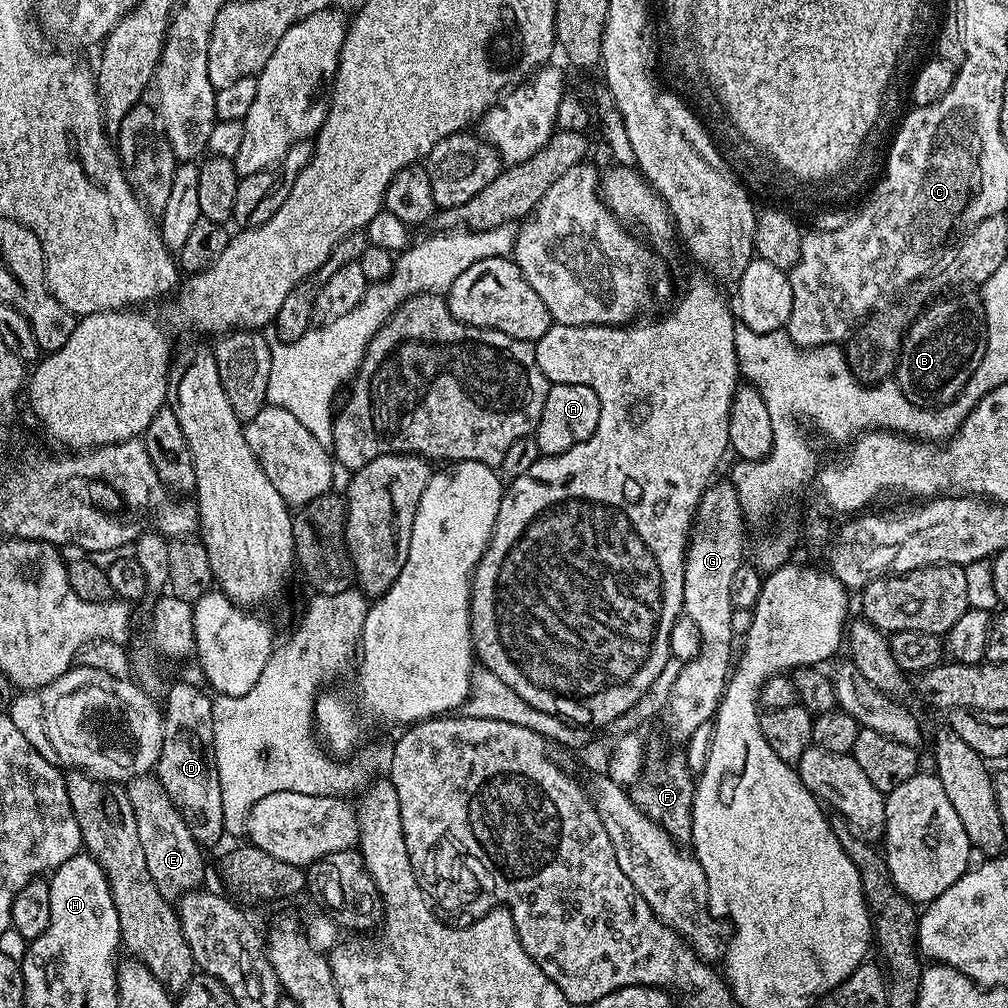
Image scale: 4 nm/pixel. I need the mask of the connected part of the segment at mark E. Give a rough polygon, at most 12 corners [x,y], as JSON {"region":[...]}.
{"region":[[155,775],[126,787],[150,878],[170,902],[204,858]]}

